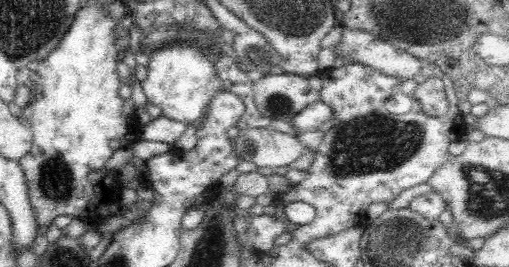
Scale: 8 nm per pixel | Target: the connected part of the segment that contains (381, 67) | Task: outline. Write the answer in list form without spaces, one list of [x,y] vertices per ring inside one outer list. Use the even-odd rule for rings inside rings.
[[[344,28],[342,31],[342,43],[337,48],[332,49],[335,55],[343,55],[345,63],[363,63],[371,69],[380,71],[384,75],[398,79],[412,79],[422,73],[424,61],[412,55],[405,49],[398,49],[394,44],[384,38],[377,37],[372,33],[361,30],[351,30]]]

